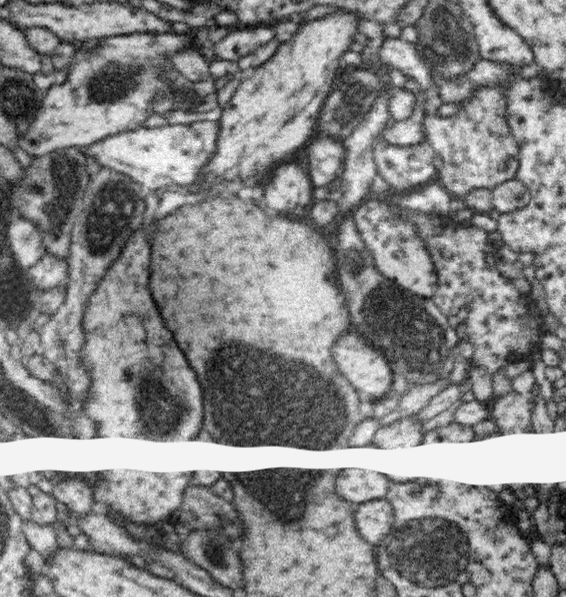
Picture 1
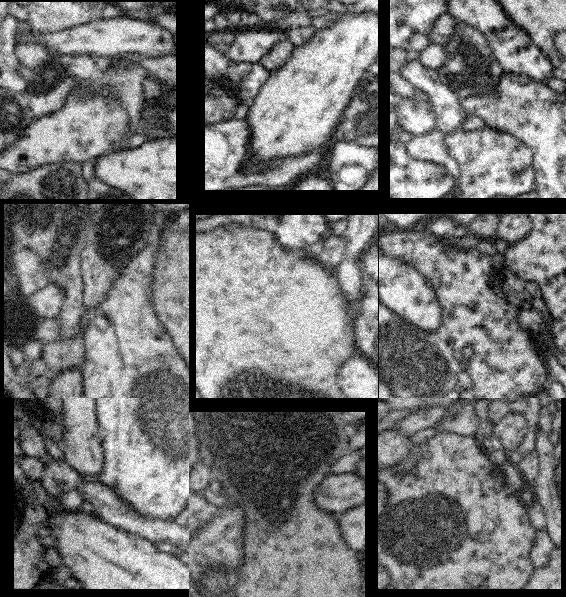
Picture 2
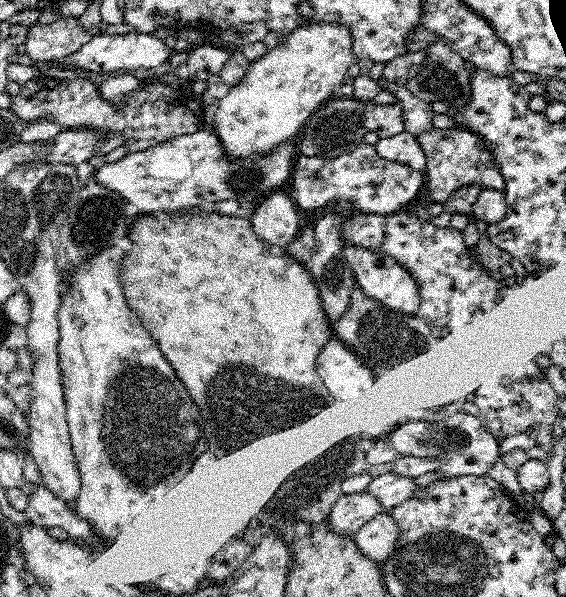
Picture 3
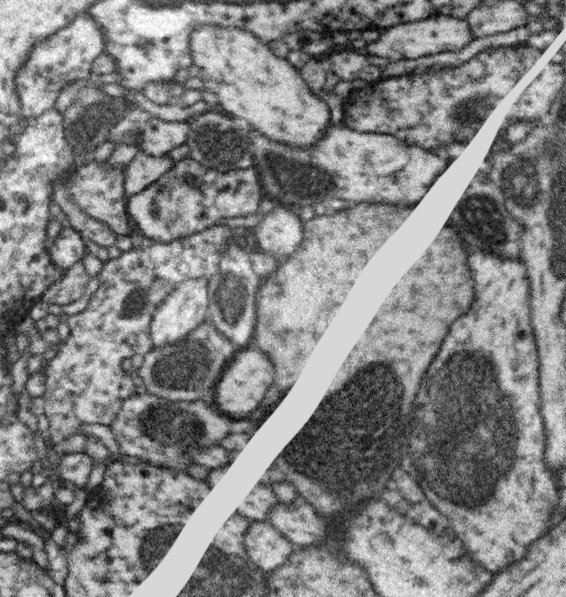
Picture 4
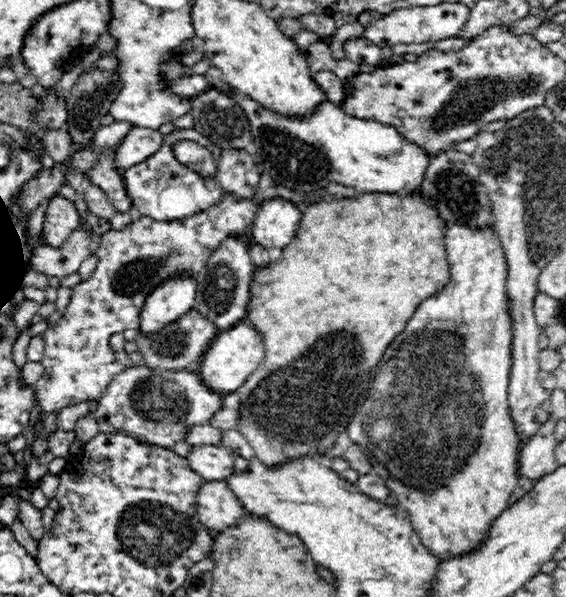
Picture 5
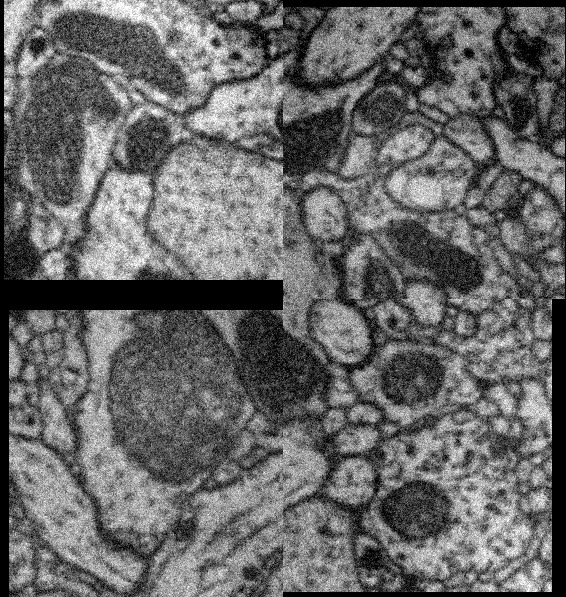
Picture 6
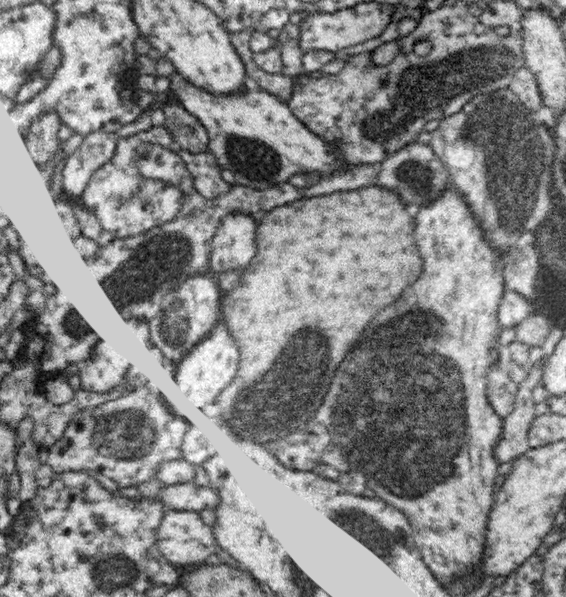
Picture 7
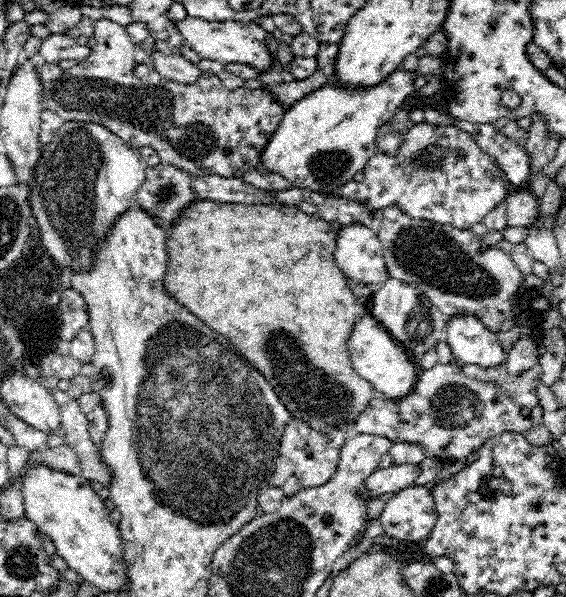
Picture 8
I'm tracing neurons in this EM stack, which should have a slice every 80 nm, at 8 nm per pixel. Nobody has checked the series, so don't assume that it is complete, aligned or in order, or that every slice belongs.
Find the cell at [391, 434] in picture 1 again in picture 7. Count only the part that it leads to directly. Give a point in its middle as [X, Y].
[186, 496]

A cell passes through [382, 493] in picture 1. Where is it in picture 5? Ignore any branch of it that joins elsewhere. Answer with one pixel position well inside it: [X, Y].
[378, 565]

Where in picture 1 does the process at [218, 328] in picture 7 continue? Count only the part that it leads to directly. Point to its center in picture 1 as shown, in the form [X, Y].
[369, 372]

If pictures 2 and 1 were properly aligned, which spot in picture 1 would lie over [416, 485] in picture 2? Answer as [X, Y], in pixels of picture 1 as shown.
[422, 507]

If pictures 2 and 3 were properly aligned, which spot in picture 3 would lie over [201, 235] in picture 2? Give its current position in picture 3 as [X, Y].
[171, 226]

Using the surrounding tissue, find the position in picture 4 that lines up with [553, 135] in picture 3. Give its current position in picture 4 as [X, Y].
[1, 181]

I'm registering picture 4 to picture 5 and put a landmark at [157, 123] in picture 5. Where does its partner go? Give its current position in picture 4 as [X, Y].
[151, 150]

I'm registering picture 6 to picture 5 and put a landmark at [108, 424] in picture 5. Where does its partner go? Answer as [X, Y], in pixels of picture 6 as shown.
[465, 402]

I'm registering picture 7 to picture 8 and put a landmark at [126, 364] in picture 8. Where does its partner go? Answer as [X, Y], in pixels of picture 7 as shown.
[468, 338]

